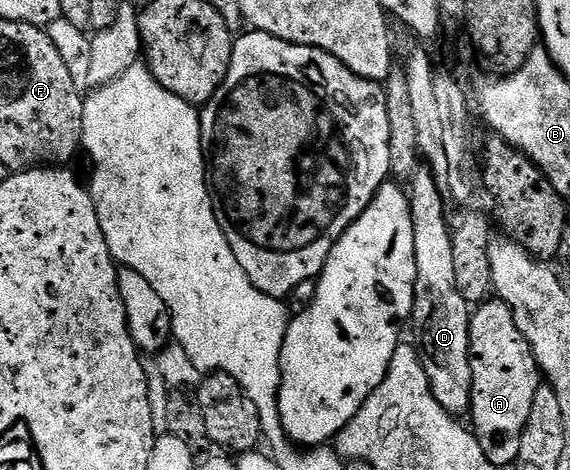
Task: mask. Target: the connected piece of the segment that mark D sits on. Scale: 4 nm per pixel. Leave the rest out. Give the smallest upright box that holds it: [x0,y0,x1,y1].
[406,163,472,415]

